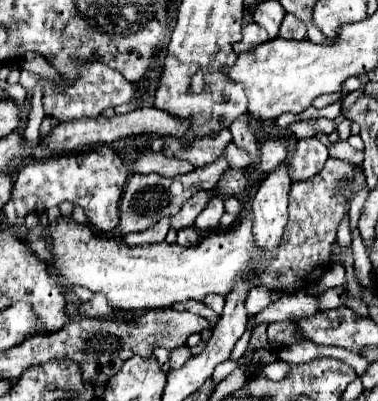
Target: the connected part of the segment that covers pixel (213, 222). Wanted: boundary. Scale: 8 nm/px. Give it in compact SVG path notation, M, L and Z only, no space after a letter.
M214 196L214 198L210 200L210 204L202 210L202 214L198 214L194 226L196 226L198 230L202 230L202 232L204 232L204 230L210 230L210 228L216 228L218 222L220 222L220 218L222 218L222 214L224 214L222 198L220 198L220 196Z

